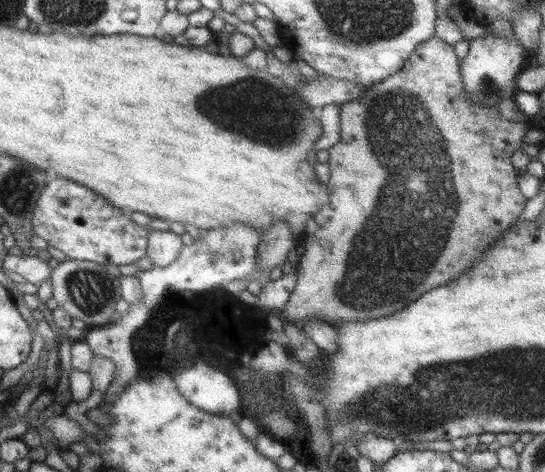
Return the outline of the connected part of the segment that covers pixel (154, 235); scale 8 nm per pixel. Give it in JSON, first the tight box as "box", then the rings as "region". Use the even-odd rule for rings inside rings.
{"box":[145,229,181,267],"region":[[[149,229],[145,257],[151,259],[152,267],[167,267],[181,250],[181,239],[171,231]]]}

